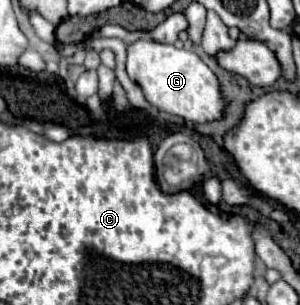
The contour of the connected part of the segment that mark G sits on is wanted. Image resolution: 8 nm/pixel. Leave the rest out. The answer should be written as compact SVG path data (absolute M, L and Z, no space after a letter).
M139 39L127 47L127 73L129 79L141 87L147 103L169 115L193 123L211 123L225 115L227 101L221 95L219 79L193 51Z

